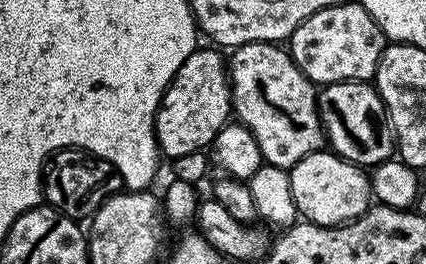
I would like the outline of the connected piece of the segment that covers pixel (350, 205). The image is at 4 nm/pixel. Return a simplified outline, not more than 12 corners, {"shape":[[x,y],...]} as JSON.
{"shape":[[332,151],[288,172],[299,214],[344,225],[372,204],[367,170]]}

